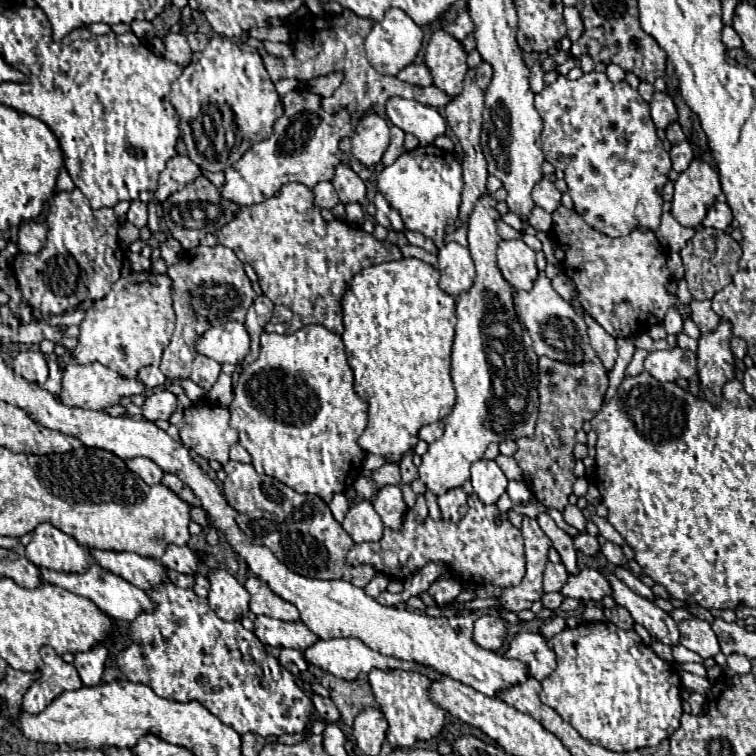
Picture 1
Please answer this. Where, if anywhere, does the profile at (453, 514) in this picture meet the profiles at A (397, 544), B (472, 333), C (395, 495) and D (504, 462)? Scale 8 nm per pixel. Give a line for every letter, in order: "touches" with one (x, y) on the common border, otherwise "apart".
A: touches (462, 516)
B: touches (448, 490)
C: apart
D: apart

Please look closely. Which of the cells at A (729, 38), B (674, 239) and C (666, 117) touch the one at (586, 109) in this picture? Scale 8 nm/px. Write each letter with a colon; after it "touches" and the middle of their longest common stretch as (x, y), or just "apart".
A: apart
B: touches (659, 223)
C: touches (651, 116)

